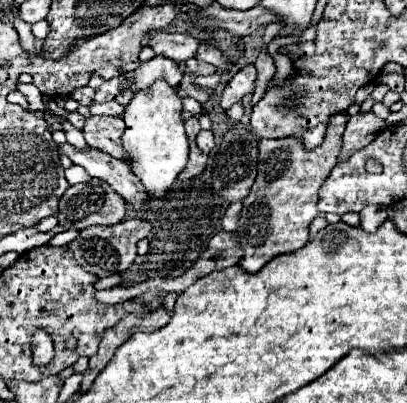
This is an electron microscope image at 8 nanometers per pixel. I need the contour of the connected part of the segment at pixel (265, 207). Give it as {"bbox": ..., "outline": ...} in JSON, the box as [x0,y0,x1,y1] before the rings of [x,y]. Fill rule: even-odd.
{"bbox":[234,112,348,274],"outline":[[[336,112],[330,118],[324,142],[312,152],[304,150],[300,138],[258,142],[258,176],[250,194],[244,198],[244,208],[234,232],[244,250],[244,256],[238,262],[244,272],[256,274],[272,258],[300,250],[308,242],[308,226],[318,214],[318,188],[336,166],[346,122],[348,116],[344,116],[344,112]]]}

